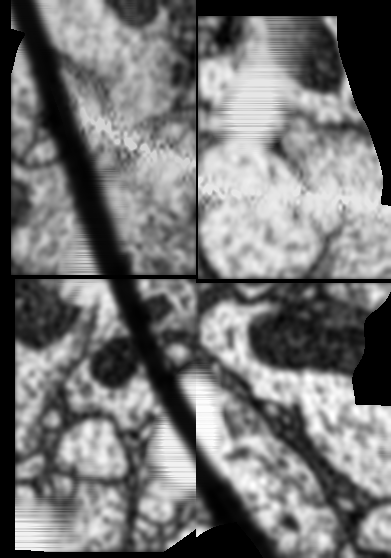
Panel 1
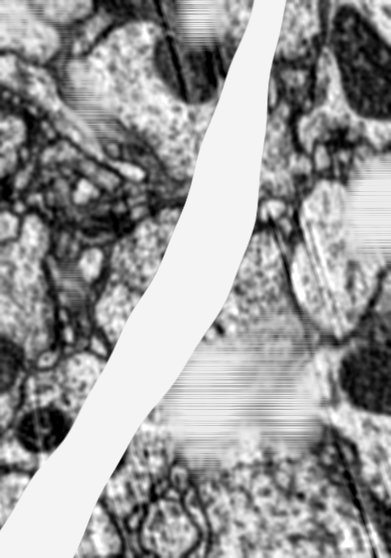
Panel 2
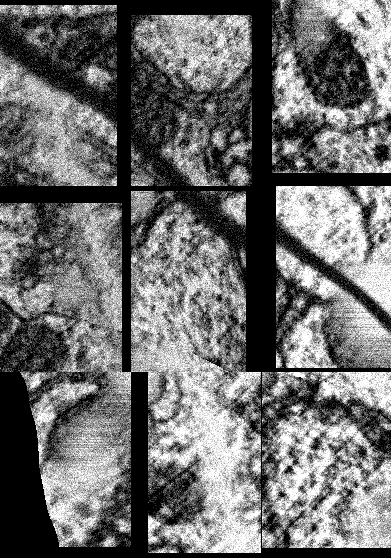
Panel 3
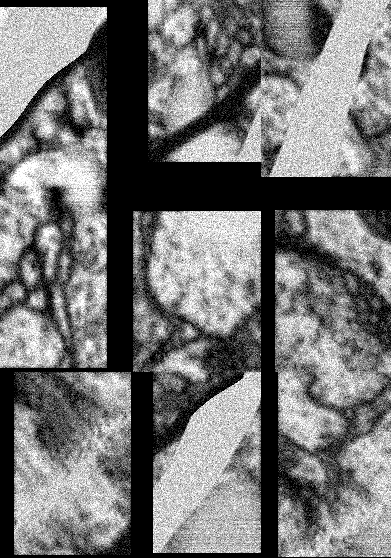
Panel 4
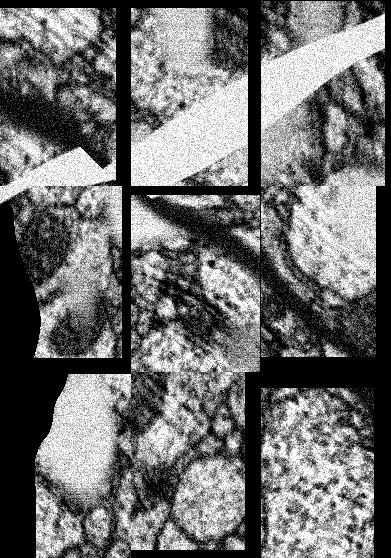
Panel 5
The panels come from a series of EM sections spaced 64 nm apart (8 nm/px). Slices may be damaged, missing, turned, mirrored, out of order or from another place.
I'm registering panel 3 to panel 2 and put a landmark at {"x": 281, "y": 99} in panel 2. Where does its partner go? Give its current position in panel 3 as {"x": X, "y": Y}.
{"x": 198, "y": 131}

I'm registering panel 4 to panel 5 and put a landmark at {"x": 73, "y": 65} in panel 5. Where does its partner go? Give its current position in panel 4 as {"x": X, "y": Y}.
{"x": 324, "y": 461}

